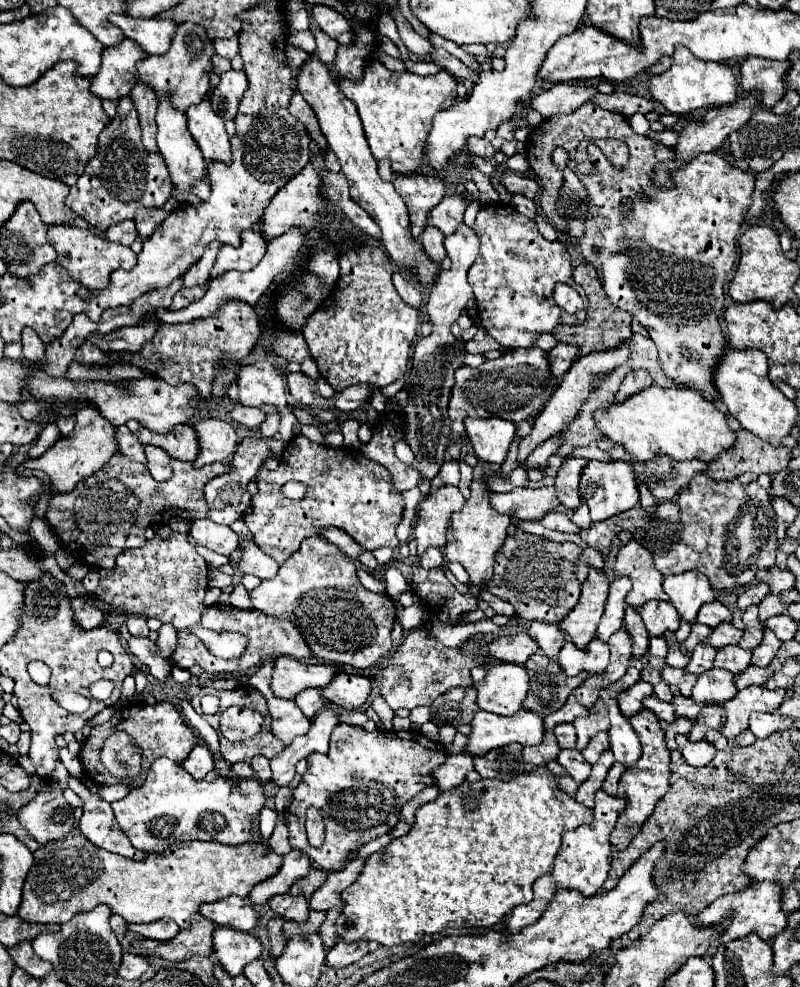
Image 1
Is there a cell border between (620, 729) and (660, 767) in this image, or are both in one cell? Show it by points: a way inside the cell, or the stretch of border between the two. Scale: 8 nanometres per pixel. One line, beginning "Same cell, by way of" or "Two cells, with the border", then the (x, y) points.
Two cells, with the border (627, 767), (635, 765), (642, 756), (638, 734), (630, 725), (629, 720)

